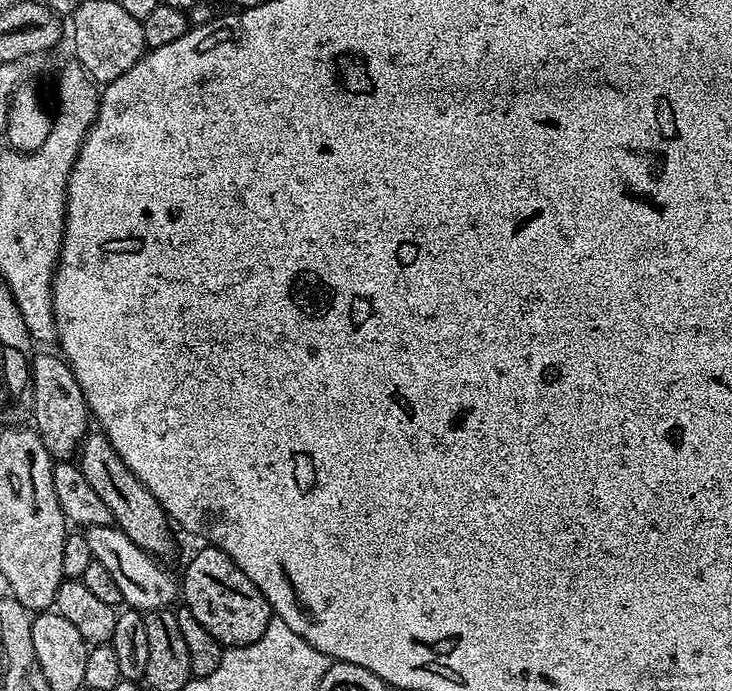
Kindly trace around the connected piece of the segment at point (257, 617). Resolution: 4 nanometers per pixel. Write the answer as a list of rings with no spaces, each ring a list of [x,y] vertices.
[[[204,546],[189,562],[184,580],[182,576],[182,600],[190,614],[194,614],[194,618],[198,618],[198,622],[202,622],[202,626],[214,634],[217,642],[230,648],[244,648],[247,644],[258,642],[274,618],[262,590],[258,590],[258,586],[254,586],[254,582],[250,582],[242,570],[238,570],[230,554],[211,546]]]

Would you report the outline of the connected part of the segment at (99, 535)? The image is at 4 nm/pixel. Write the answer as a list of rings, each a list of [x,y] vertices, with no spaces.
[[[92,524],[87,531],[84,532],[84,537],[86,538],[86,542],[90,542],[90,554],[92,555],[93,560],[97,560],[98,562],[102,562],[102,566],[106,566],[107,572],[114,577],[114,582],[118,582],[118,590],[122,590],[122,598],[124,599],[124,604],[127,605],[129,609],[139,610],[143,613],[152,612],[155,608],[167,608],[173,602],[172,599],[177,599],[178,596],[178,580],[171,576],[170,573],[167,572],[166,569],[163,568],[161,561],[150,555],[146,550],[142,550],[139,546],[137,546],[134,542],[130,542],[130,538],[126,538],[126,534],[122,534],[122,530],[118,527],[113,526],[112,524]]]

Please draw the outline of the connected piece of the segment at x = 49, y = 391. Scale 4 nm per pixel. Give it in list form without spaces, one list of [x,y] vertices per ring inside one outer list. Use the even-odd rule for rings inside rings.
[[[37,351],[32,357],[30,420],[34,431],[42,438],[42,446],[46,446],[53,461],[68,462],[79,453],[80,445],[84,443],[84,437],[90,431],[90,413],[86,398],[82,394],[82,386],[78,386],[78,378],[74,378],[68,361],[63,355],[53,352]]]

